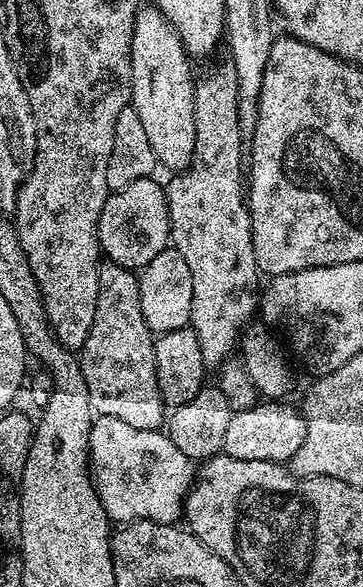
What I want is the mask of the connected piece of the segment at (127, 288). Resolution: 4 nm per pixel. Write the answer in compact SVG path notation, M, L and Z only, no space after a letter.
M104 261L99 268L97 312L89 340L77 357L89 388L92 411L99 416L125 420L132 428L158 430L165 422L165 403L157 384L156 335L143 315L141 278L115 262Z

